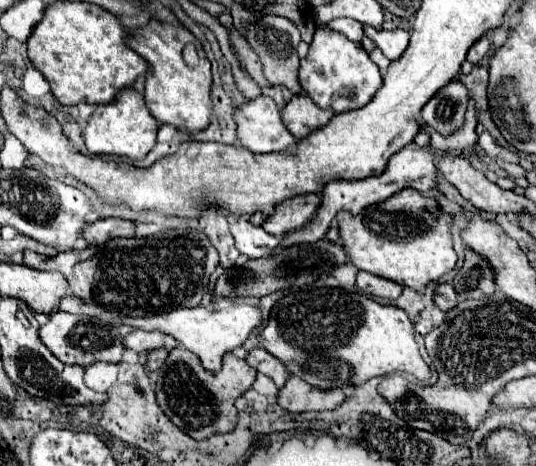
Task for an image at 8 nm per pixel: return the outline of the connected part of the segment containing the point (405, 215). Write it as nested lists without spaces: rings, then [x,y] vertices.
[[[403,188],[397,196],[367,206],[361,216],[339,212],[337,224],[343,246],[359,270],[409,286],[419,294],[425,294],[429,282],[439,280],[455,268],[457,252],[451,238],[451,214],[443,212],[433,198],[427,198],[413,188]]]

